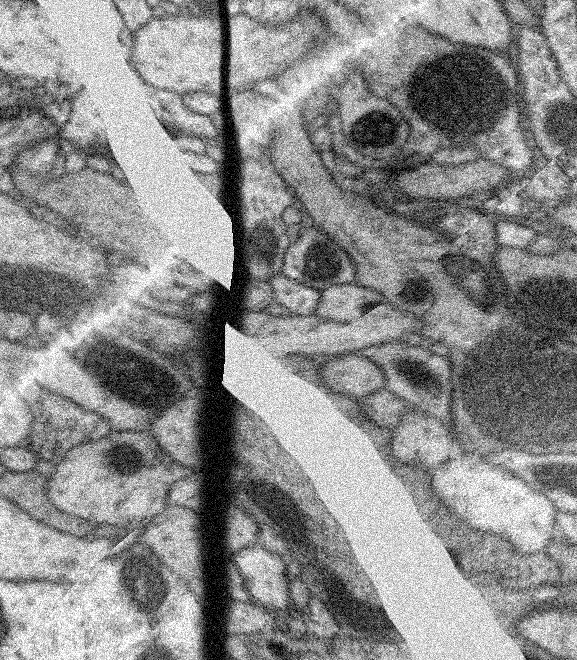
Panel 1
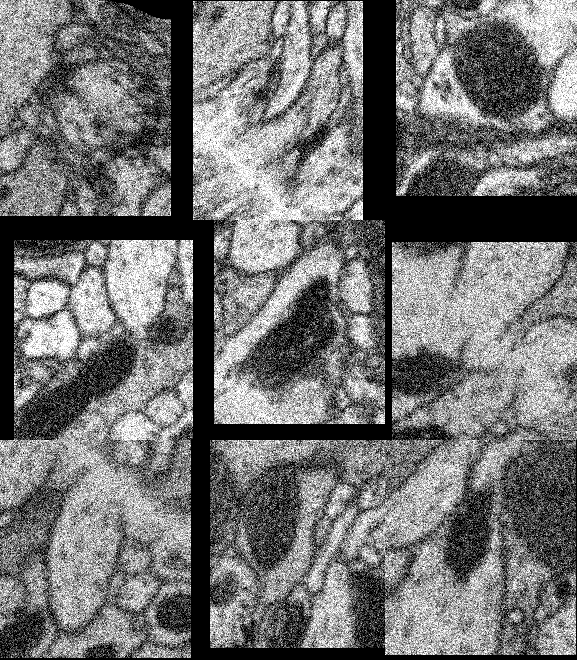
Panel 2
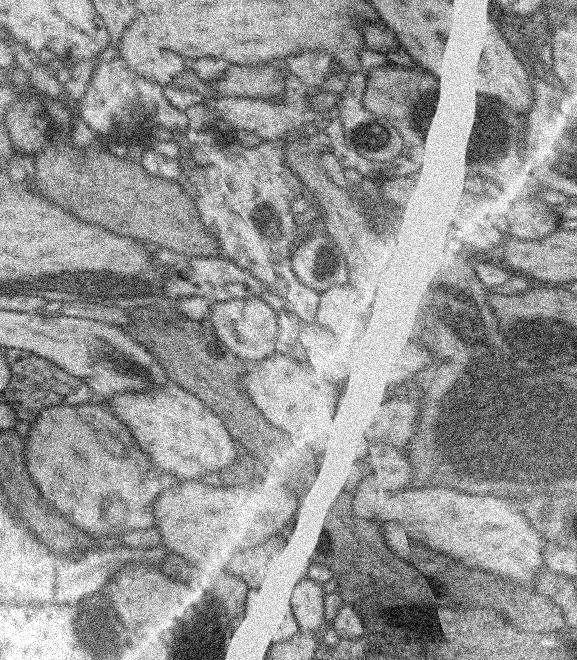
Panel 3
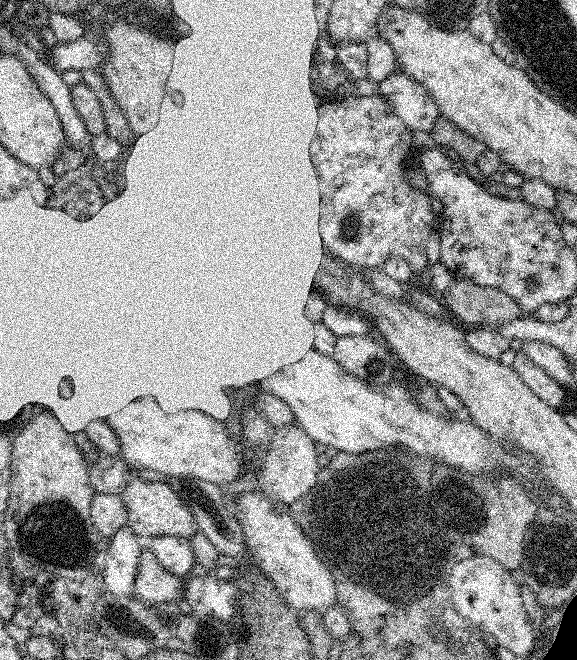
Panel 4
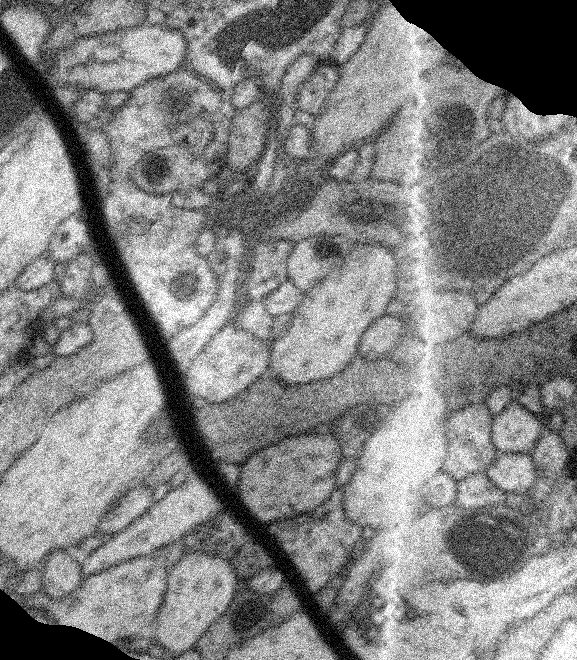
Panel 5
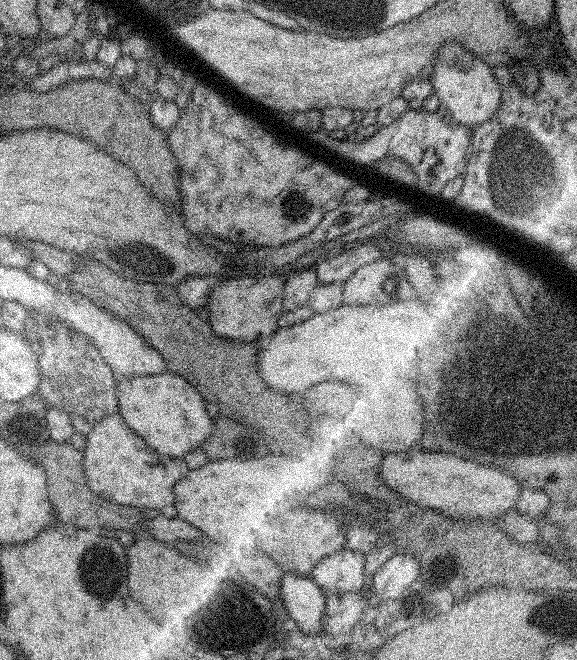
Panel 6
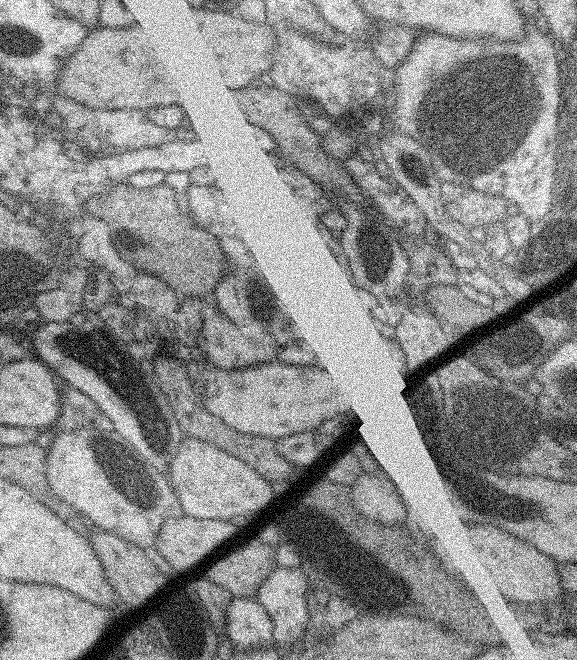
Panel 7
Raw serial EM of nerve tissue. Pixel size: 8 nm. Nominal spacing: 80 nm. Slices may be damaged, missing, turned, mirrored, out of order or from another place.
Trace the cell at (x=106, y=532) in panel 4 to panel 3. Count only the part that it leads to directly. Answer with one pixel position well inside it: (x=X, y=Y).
(x=234, y=592)

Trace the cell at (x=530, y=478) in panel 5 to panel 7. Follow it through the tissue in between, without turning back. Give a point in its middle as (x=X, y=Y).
(x=249, y=624)

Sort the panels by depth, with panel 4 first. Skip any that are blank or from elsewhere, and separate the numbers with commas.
4, 6, 5, 3, 1, 2, 7

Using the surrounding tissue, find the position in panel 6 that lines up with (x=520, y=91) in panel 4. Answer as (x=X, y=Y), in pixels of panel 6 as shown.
(x=325, y=49)

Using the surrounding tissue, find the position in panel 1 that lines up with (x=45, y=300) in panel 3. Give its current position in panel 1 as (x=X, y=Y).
(x=20, y=316)

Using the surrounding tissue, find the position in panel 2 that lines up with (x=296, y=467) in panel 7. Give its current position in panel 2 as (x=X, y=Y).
(x=19, y=544)

